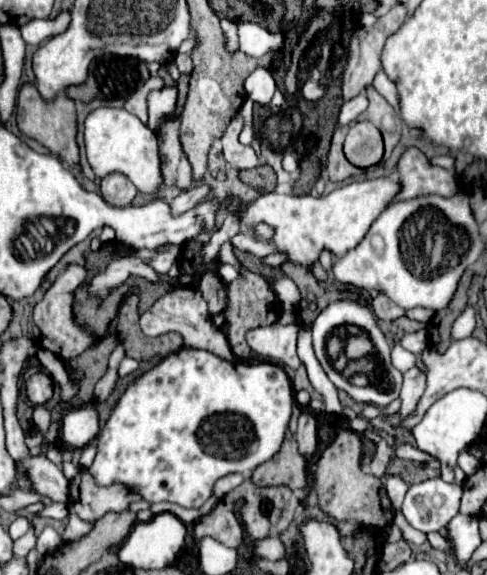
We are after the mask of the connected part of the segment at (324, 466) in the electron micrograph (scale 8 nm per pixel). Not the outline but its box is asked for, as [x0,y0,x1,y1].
[313,429,393,529]

